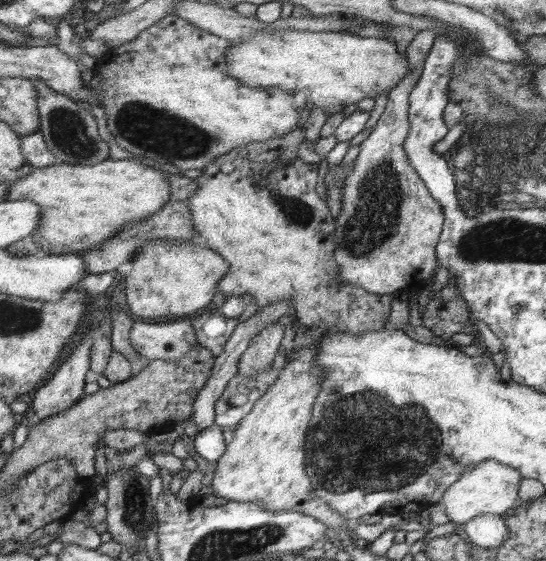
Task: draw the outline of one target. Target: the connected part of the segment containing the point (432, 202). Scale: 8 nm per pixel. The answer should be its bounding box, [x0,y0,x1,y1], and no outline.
[335,31,446,296]

